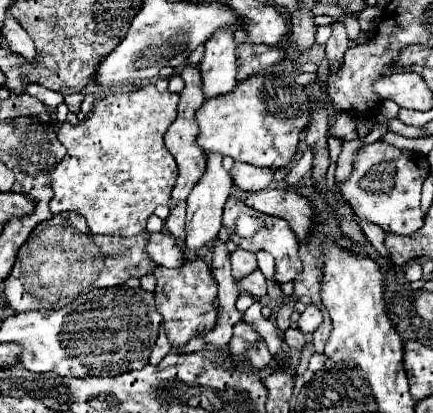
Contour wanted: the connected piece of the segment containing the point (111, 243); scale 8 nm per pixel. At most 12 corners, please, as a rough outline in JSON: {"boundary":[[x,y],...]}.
{"boundary":[[150,232],[100,236],[104,268],[96,288],[142,278],[156,264],[146,256]]}

